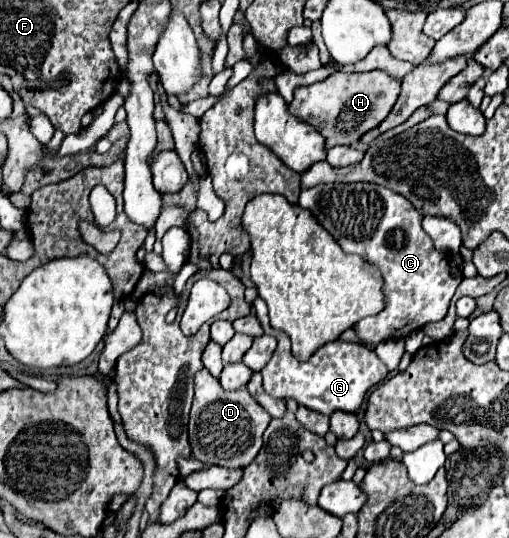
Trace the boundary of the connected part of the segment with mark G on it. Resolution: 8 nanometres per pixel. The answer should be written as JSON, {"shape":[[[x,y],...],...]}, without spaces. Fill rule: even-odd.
{"shape":[[[256,298],[254,310],[264,328],[264,334],[270,334],[278,340],[278,348],[276,348],[272,360],[260,370],[260,374],[264,378],[264,390],[274,398],[282,398],[282,400],[294,398],[300,406],[306,406],[320,414],[332,414],[334,410],[356,412],[360,408],[366,392],[372,386],[376,386],[378,382],[382,382],[388,374],[388,368],[380,362],[380,358],[376,356],[374,350],[368,350],[362,344],[342,342],[342,340],[324,344],[322,348],[318,348],[312,354],[310,360],[300,362],[290,352],[290,338],[284,332],[274,330],[270,326],[266,302]]]}

